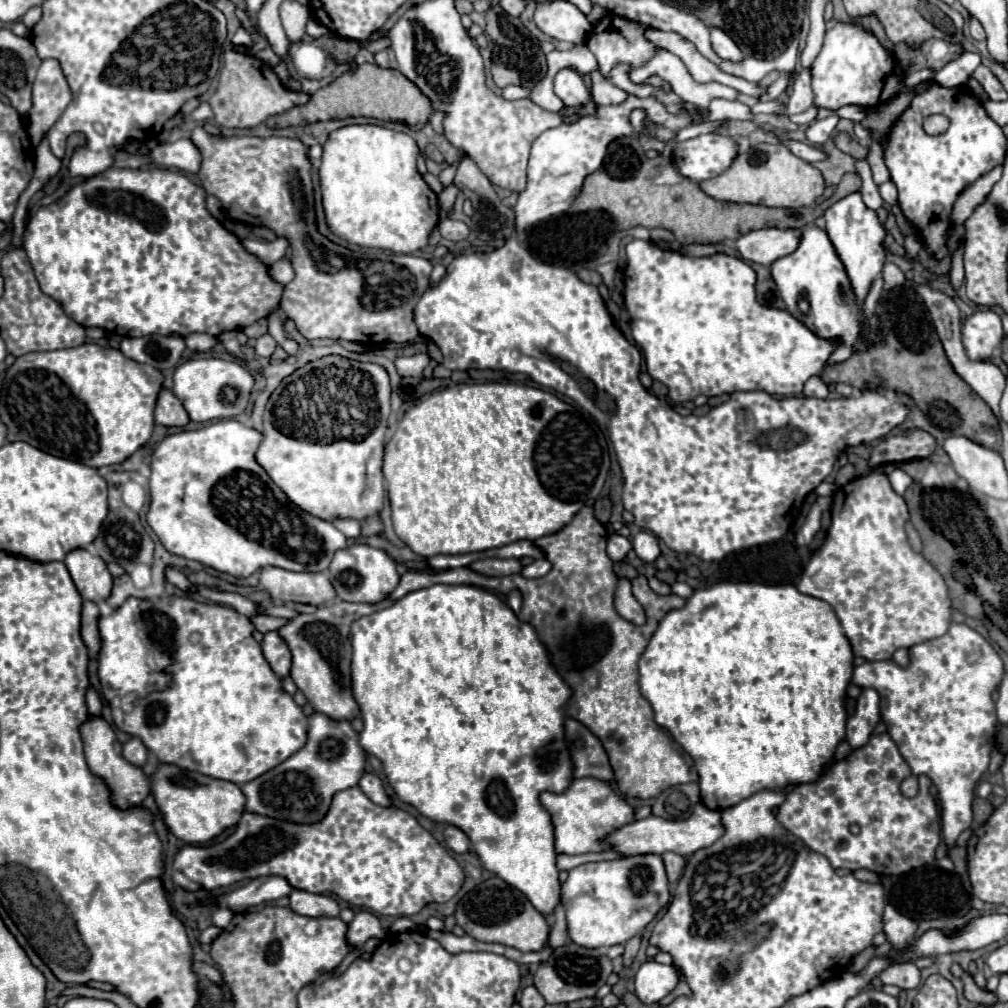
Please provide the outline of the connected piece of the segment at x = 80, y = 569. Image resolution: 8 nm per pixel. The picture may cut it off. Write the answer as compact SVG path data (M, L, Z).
M73 550L65 556L65 566L85 600L99 604L111 596L113 576L101 558L91 556L87 550Z

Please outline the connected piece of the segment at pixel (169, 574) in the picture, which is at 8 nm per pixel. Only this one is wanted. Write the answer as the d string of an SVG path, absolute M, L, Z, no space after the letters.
M168 567L165 571L165 576L168 582L175 585L181 591L185 593L194 592L191 582L179 570Z

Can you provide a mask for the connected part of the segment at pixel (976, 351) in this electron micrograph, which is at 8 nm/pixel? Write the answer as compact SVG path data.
M977 310L965 318L961 336L971 360L989 360L1003 338L1001 318L993 310Z

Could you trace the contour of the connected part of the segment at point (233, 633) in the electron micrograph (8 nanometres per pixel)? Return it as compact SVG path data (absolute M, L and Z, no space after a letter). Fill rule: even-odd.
M161 596L161 598L153 598L153 600L139 600L139 598L129 598L121 608L117 608L111 616L101 616L99 618L99 636L101 636L101 650L97 654L97 672L99 672L99 680L101 680L101 694L103 698L109 702L111 710L113 710L113 720L115 726L131 736L137 736L143 740L143 744L161 760L167 764L175 764L183 770L193 770L193 772L201 772L205 776L217 778L217 780L227 780L233 782L237 786L255 780L257 776L269 772L271 768L275 768L277 764L285 762L291 754L295 754L307 740L307 716L303 714L303 710L293 702L291 694L287 694L281 686L281 678L275 676L275 672L271 670L271 666L267 664L267 660L263 658L261 646L259 642L253 640L251 636L253 632L253 624L249 622L247 616L235 612L233 608L225 608L221 604L201 604L195 602L189 596ZM127 694L137 694L137 702L135 708L131 712L123 712L121 710L121 698L125 698Z

